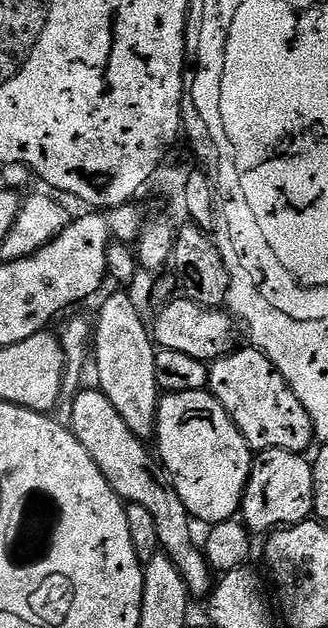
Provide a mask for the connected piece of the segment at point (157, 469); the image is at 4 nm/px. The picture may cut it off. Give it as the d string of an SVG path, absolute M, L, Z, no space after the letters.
M80 390L79 394L70 400L69 407L69 430L75 434L77 441L81 441L81 445L85 445L85 453L93 457L93 465L101 469L105 481L109 481L109 485L118 493L124 504L145 505L145 510L153 516L153 522L157 525L157 537L162 554L169 556L173 565L177 565L188 592L195 597L210 596L213 590L213 572L206 557L203 556L197 539L195 543L194 537L191 536L192 517L185 509L185 505L181 505L177 489L171 484L167 472L153 454L152 448L144 440L138 439L133 429L129 429L129 425L125 425L121 413L113 409L113 404L109 402L109 397L105 397L103 391Z

